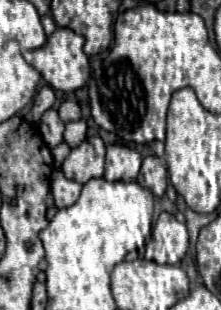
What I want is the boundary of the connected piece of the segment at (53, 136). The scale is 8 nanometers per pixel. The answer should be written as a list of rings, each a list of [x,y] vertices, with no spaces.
[[[48,109],[48,111],[42,115],[42,121],[40,121],[38,129],[40,129],[42,139],[46,141],[46,145],[48,145],[50,149],[54,149],[58,143],[62,143],[64,123],[62,123],[62,119],[58,117],[58,111],[56,111],[56,109]]]

